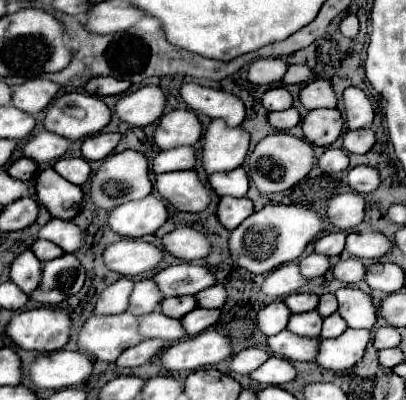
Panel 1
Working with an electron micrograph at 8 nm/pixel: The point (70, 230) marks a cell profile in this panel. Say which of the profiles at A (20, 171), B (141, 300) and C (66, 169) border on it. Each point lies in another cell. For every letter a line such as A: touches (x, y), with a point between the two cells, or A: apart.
A: apart
B: apart
C: apart

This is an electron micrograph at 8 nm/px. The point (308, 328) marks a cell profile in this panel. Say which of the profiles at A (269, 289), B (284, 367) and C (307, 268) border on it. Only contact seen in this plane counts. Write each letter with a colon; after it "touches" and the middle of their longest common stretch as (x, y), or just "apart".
A: apart
B: apart
C: apart

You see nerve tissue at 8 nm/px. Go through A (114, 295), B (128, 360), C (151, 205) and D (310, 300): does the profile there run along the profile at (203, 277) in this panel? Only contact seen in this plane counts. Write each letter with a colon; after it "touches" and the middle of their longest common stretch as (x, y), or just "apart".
A: apart
B: apart
C: apart
D: apart

